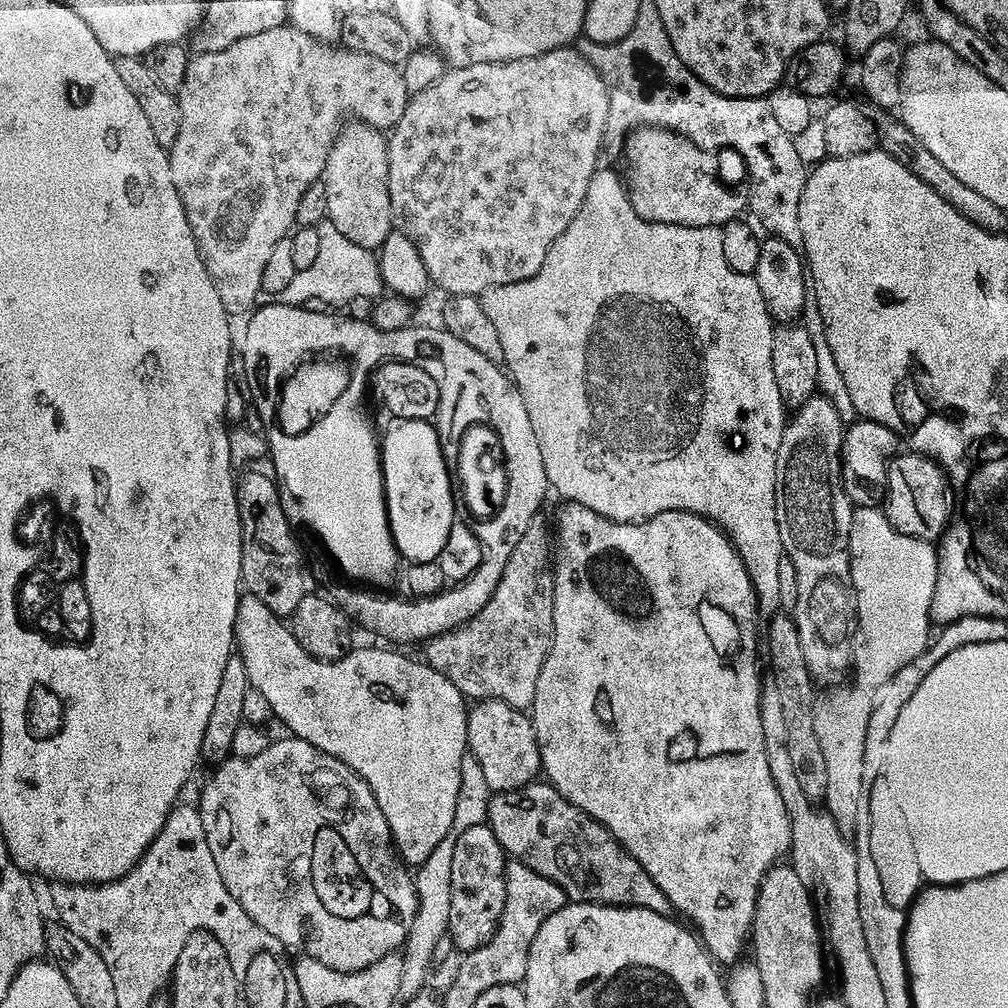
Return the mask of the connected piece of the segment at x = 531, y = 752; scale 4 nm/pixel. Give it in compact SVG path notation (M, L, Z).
M504 702L479 703L470 714L470 750L473 758L484 772L487 788L496 796L514 796L512 794L532 785L540 775L539 760L535 749L535 725L531 725L523 711L516 711Z

